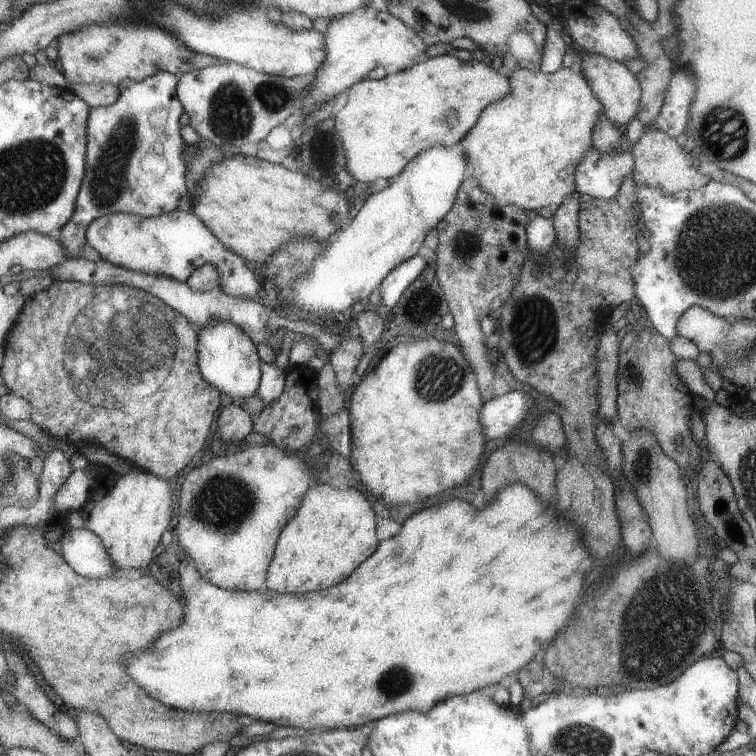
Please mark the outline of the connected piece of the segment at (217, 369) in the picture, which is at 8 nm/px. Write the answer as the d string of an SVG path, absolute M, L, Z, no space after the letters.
M216 321L198 327L198 334L199 369L203 377L220 392L229 394L233 400L254 397L260 384L260 358L247 332L235 322Z

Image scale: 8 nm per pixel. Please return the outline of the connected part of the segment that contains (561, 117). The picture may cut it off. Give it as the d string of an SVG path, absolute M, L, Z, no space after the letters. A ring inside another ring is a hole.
M576 60L574 64L568 68L563 66L553 73L544 74L542 71L533 71L528 69L516 69L510 73L511 81L511 93L508 93L506 97L501 98L499 101L492 103L483 110L478 121L475 122L475 126L460 140L465 156L467 154L468 162L468 176L478 179L478 182L482 184L482 188L489 195L492 195L500 206L516 205L526 210L542 208L543 206L552 206L556 209L560 204L566 201L566 198L574 192L574 170L584 155L590 148L594 147L594 128L598 126L598 122L602 120L602 116L606 113L606 107L596 98L594 90L590 83L587 81L586 75L581 70L580 60Z

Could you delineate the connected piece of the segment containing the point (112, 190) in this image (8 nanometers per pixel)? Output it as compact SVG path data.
M159 72L153 74L151 77L145 78L141 81L126 80L120 81L118 84L119 97L116 102L105 107L91 107L89 120L87 122L87 168L86 174L83 178L83 184L79 190L78 200L75 202L75 213L71 216L71 220L58 231L58 235L61 243L67 247L67 258L82 256L82 246L87 243L87 230L91 226L91 222L98 217L116 214L116 213L128 213L135 214L141 217L157 217L164 213L171 213L172 211L183 210L191 211L194 209L194 198L190 196L190 190L186 186L186 176L184 176L184 170L186 170L186 162L184 162L184 155L187 156L184 150L184 140L180 138L180 124L178 124L178 118L182 116L185 110L182 110L183 101L178 95L178 84L180 76L169 72Z

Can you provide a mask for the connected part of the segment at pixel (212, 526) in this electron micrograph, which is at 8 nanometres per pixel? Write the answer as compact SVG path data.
M257 444L249 447L243 452L237 452L234 455L225 455L216 458L204 458L203 462L199 465L194 465L185 476L185 480L180 490L180 500L178 500L178 542L180 543L180 556L190 555L196 566L199 569L199 573L214 586L228 589L231 591L258 591L258 588L264 584L266 578L266 572L271 566L271 562L275 554L275 546L279 540L280 532L284 530L287 524L291 521L291 518L298 513L298 508L302 504L306 492L310 490L312 485L310 484L308 464L298 458L295 454L285 454L284 449L280 449L272 445Z

